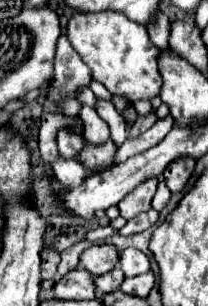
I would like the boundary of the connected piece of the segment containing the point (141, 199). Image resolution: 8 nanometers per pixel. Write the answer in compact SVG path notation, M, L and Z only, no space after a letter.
M149 178L145 182L141 182L139 186L135 186L119 204L119 212L125 220L135 218L139 212L145 212L151 208L151 198L155 194L157 188L157 178Z

